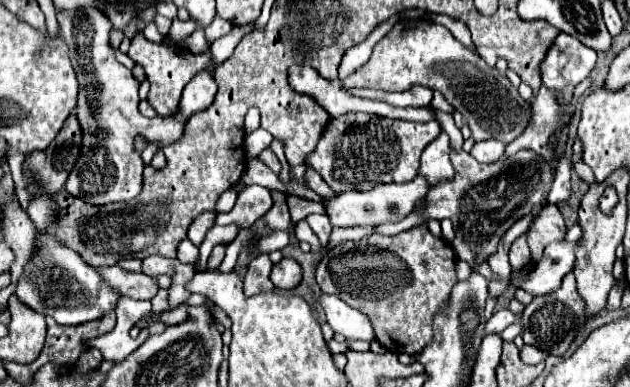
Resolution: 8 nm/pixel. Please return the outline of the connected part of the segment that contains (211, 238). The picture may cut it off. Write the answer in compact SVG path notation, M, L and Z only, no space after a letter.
M231 223L225 227L213 227L211 231L207 231L203 243L199 245L199 259L197 259L197 269L205 269L207 267L207 259L211 255L211 249L215 247L215 243L231 243L235 239L235 235L239 233L239 225Z

